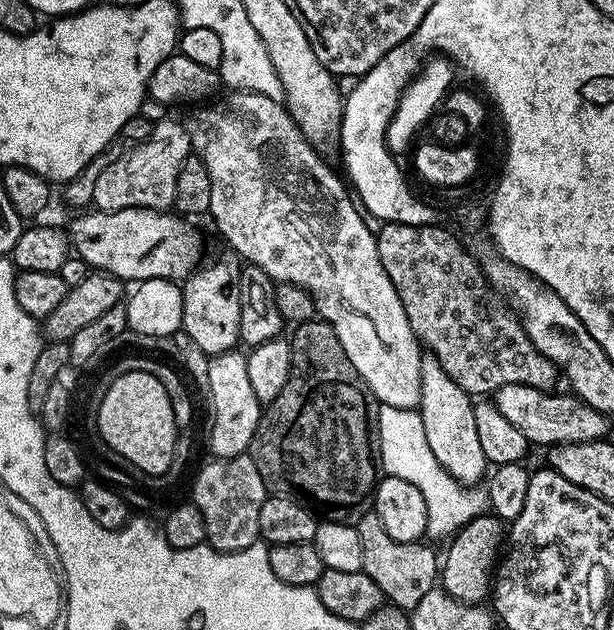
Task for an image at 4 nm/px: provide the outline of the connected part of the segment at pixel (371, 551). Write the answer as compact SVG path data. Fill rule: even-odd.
M369 510L355 521L358 538L362 541L362 570L382 590L385 601L389 605L411 610L430 594L438 584L438 554L432 548L427 548L424 542L411 544L398 542L386 534L386 526L378 518L374 510Z

